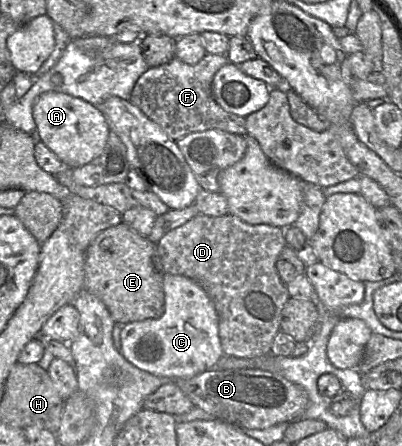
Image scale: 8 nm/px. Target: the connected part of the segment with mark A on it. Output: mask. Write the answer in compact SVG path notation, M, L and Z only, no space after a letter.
M60 91L40 95L33 106L35 136L43 142L66 167L81 167L98 156L106 146L109 125L99 107L82 98Z

